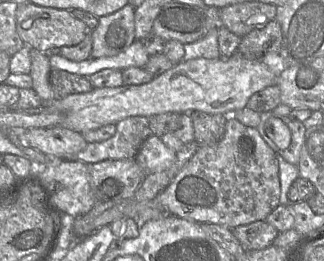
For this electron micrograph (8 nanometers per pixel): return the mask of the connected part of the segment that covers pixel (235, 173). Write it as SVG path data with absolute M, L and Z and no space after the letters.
M234 115L227 116L226 131L215 145L200 146L173 181L156 200L171 215L198 224L211 223L234 229L266 220L280 205L281 184L276 153L267 145L257 128L243 125Z

